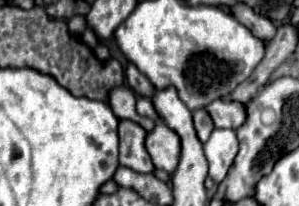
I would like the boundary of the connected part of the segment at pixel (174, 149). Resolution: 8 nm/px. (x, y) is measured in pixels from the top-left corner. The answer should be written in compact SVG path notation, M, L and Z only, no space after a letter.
M156 123L154 131L146 135L144 143L156 169L164 169L166 173L176 169L180 157L180 139L172 129L168 129L164 123Z

